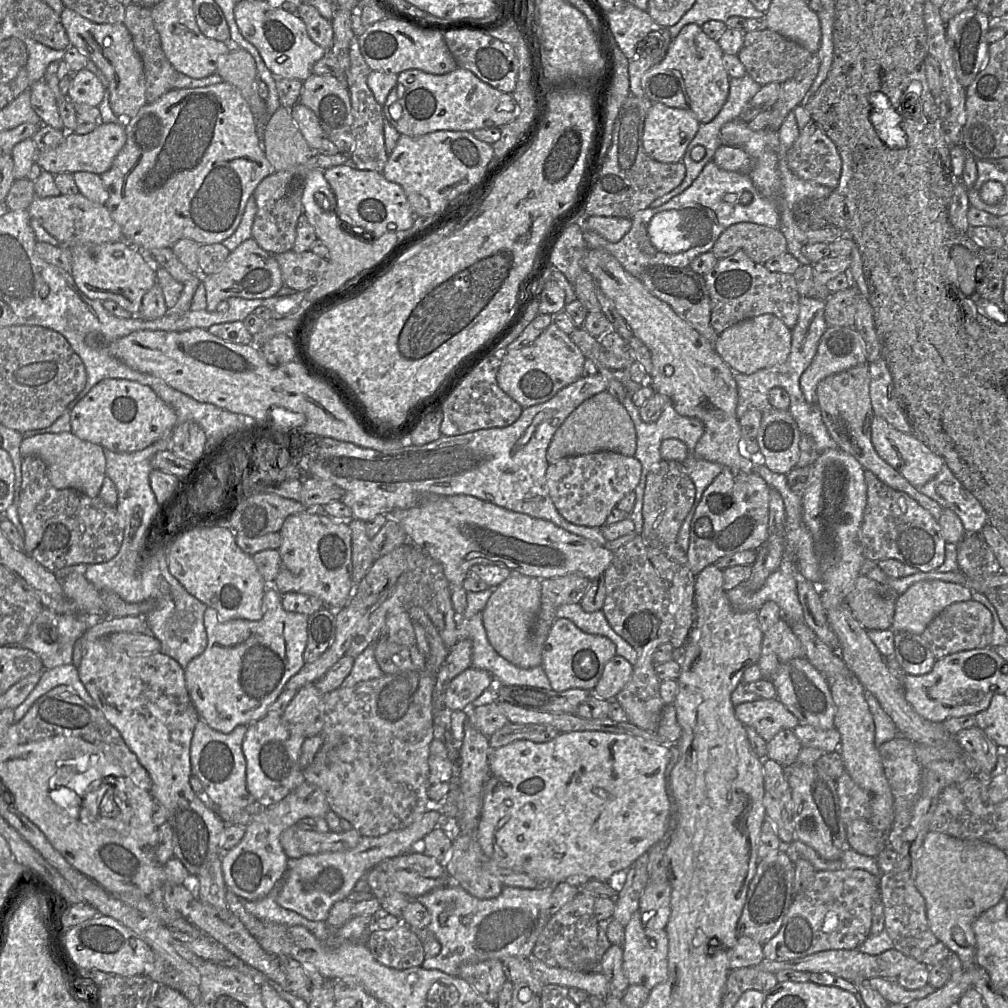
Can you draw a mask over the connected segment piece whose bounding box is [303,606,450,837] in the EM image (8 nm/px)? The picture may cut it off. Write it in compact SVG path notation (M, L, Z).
M410 606L408 607L407 612L412 622L421 625L426 632L429 644L429 655L427 660L425 660L424 669L395 675L383 675L377 679L358 683L351 688L338 688L325 694L322 701L324 725L321 735L323 737L323 742L312 763L303 770L305 780L310 784L319 787L323 791L327 798L330 810L336 813L341 819L349 822L362 837L378 837L391 831L404 829L412 825L430 807L430 801L427 795L429 753L430 744L432 740L436 738L433 692L437 674L445 662L450 649L447 649L437 629L422 608L418 606Z

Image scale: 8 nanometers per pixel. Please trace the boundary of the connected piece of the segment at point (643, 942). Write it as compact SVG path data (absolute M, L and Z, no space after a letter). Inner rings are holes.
M637 911L624 927L623 971L630 984L643 985L652 990L668 978L669 938L665 929L647 928Z

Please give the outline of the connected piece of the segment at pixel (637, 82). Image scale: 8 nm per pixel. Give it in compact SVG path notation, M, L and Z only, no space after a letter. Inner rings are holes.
M660 27L660 29L654 32L661 34L661 45L654 49L651 54L641 54L638 56L635 53L634 58L629 60L630 93L637 97L646 96L642 87L642 77L650 68L664 59L672 40L668 27Z

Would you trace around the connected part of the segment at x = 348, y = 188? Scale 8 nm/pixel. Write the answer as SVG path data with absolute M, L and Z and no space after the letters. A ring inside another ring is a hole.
M342 164L327 168L323 173L336 197L336 213L339 219L348 227L355 227L360 234L373 234L365 238L366 240L378 238L389 230L408 230L418 217L413 213L403 188L397 183L388 181L380 172L353 169Z

